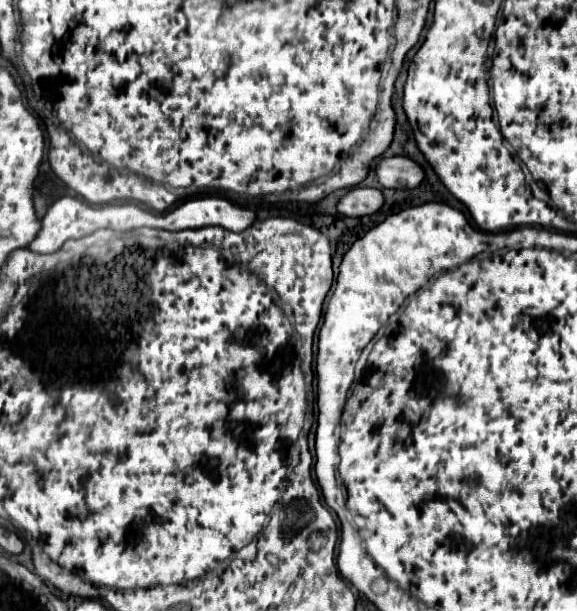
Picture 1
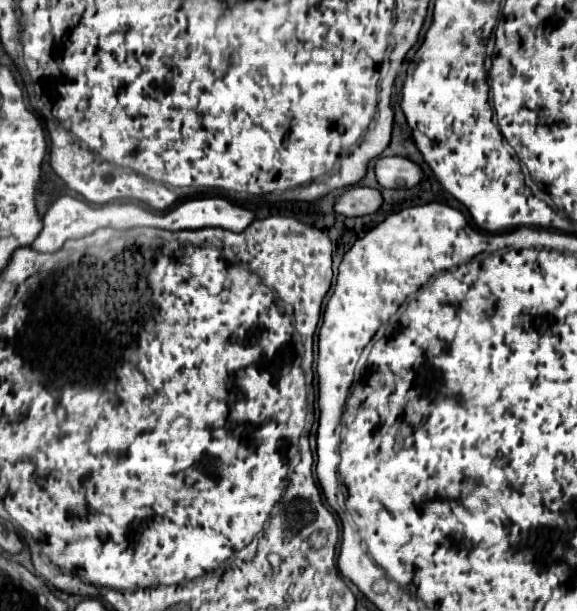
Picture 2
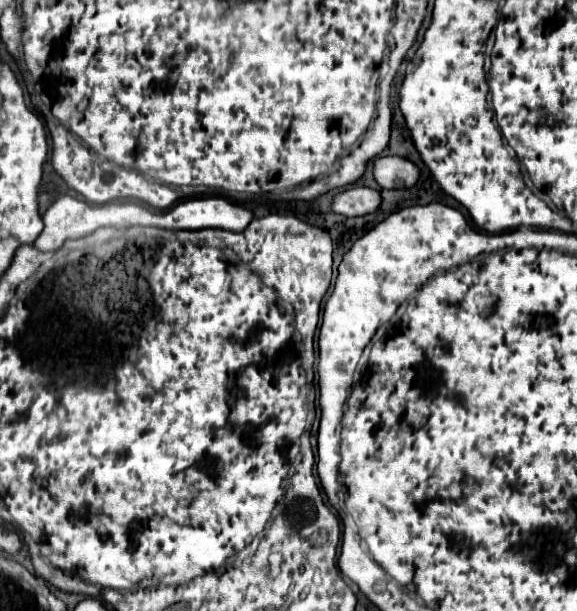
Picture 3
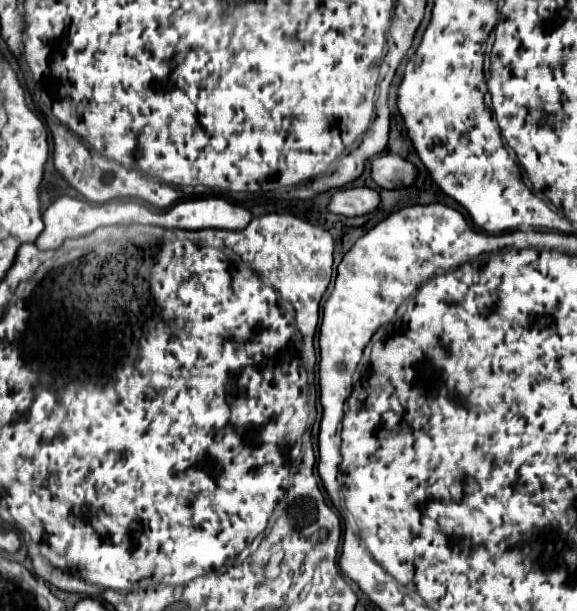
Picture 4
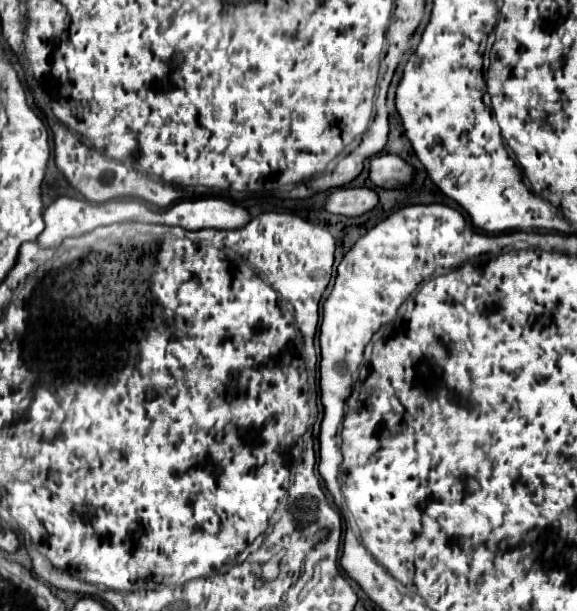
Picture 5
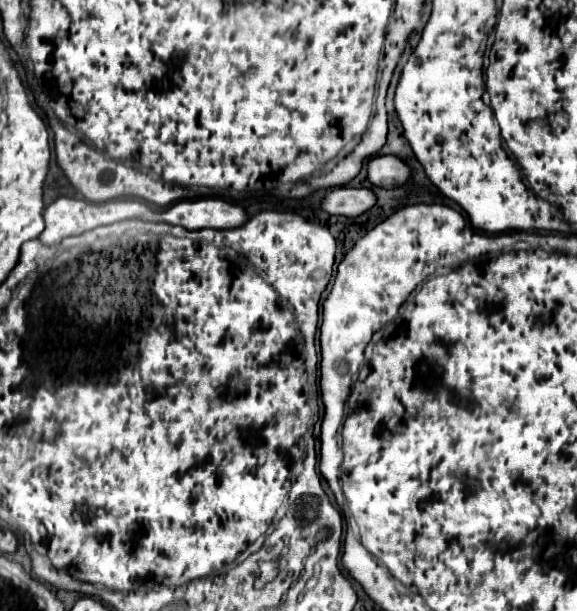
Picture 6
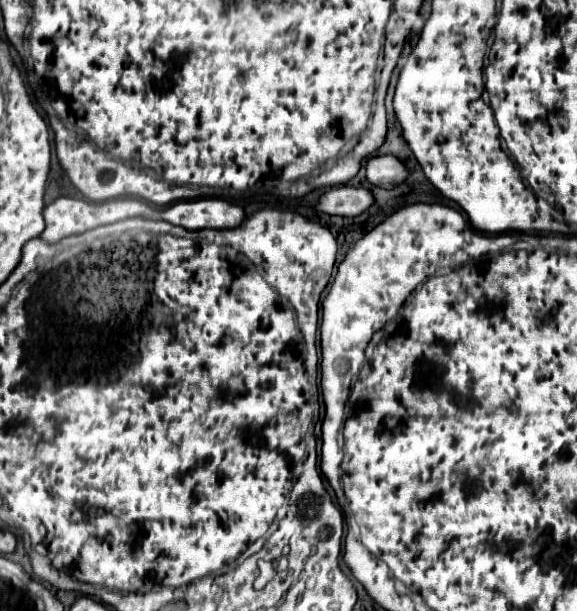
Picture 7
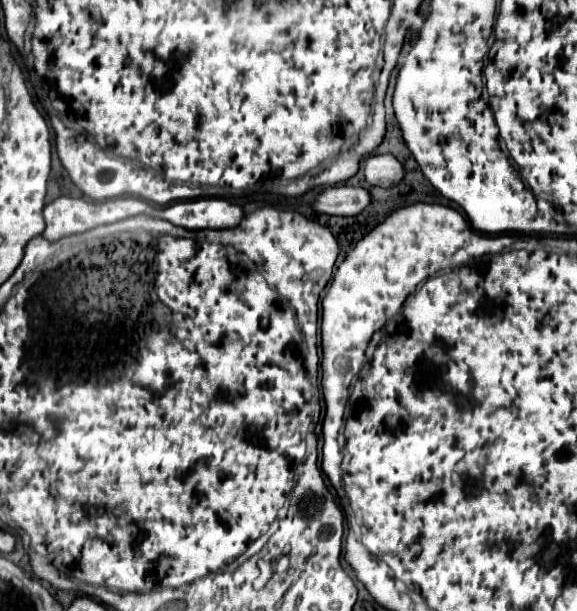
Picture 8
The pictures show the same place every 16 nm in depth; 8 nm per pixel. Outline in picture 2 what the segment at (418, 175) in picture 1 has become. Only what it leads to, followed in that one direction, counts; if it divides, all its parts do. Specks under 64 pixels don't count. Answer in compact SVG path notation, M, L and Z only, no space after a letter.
M402 156L378 158L374 172L382 188L414 188L422 180L420 166Z

